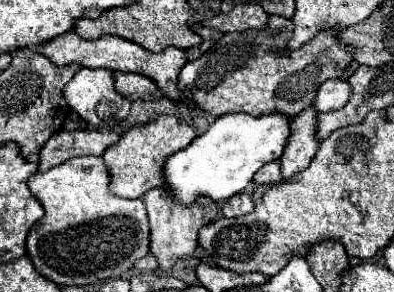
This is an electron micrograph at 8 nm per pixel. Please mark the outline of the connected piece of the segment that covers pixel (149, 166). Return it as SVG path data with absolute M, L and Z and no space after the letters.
M160 115L150 123L132 127L120 137L118 143L108 147L106 153L102 155L110 169L110 189L120 197L136 199L136 197L142 197L152 187L164 185L164 171L162 171L164 159L188 147L192 139L196 139L196 135L198 133L192 125L180 121L174 115Z

